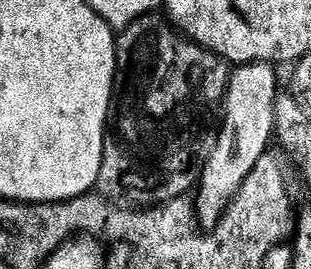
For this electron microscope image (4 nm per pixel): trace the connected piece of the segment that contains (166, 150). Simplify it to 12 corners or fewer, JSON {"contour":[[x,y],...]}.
{"contour":[[167,19],[116,41],[99,187],[187,197],[230,68]]}

